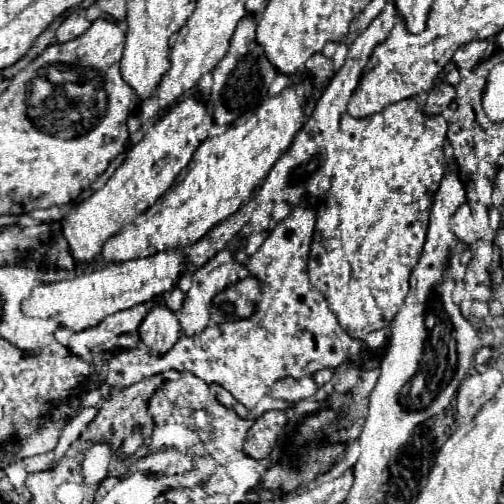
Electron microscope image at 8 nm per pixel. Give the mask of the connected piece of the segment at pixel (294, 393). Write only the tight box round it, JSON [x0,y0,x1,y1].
[269,377,317,403]

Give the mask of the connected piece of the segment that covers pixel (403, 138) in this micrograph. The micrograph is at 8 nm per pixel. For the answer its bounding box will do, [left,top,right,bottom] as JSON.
[307,99,449,339]

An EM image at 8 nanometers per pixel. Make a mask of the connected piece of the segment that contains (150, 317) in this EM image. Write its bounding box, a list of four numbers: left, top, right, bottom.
[139,305,181,353]

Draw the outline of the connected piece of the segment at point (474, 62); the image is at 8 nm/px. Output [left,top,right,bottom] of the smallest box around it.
[453,41,487,71]

